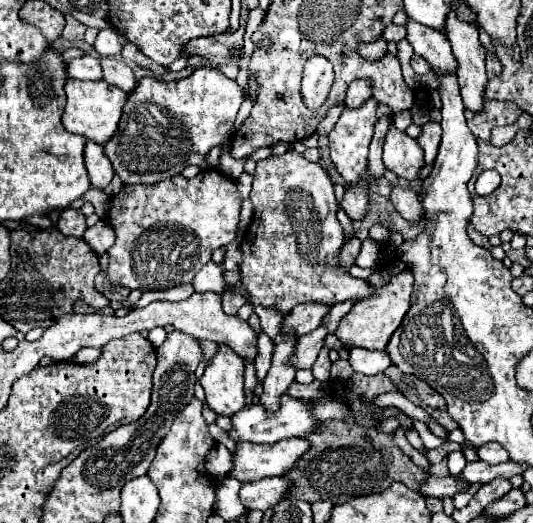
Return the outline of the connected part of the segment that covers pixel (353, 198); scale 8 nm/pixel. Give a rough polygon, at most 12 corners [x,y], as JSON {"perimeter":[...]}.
{"perimeter":[[354,183],[344,193],[342,209],[352,221],[366,215],[370,183]]}

